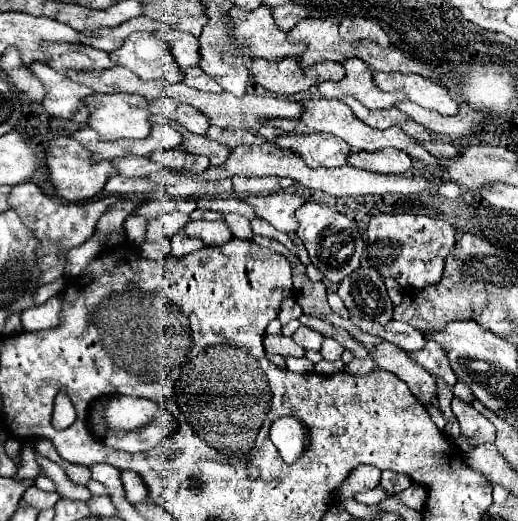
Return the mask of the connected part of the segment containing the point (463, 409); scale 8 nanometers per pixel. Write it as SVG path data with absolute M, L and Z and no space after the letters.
M452 399L452 411L460 423L462 435L468 439L470 445L482 445L482 443L494 443L496 441L496 429L494 425L480 415L470 403L464 403L460 399Z

